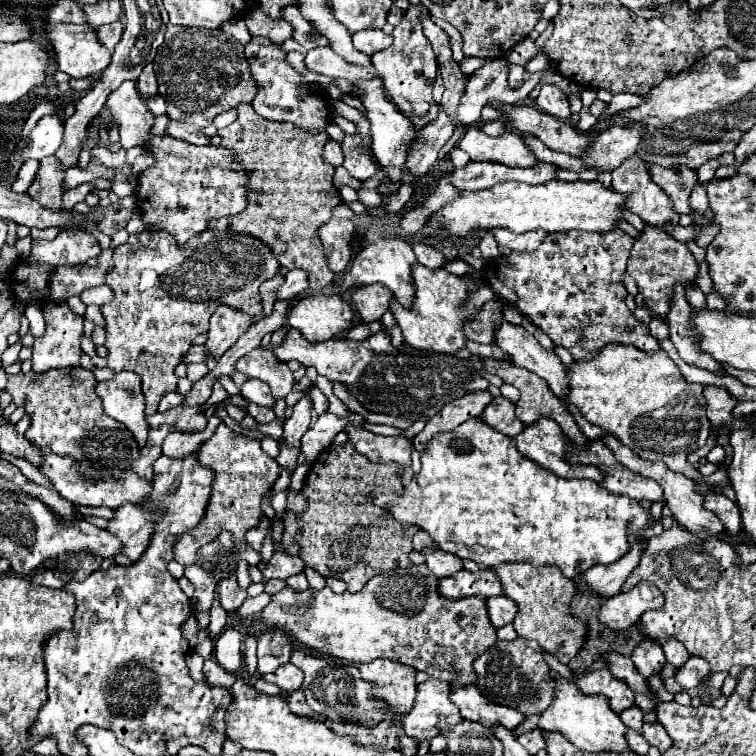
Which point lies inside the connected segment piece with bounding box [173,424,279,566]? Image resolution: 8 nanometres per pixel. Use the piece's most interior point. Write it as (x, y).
(243, 472)

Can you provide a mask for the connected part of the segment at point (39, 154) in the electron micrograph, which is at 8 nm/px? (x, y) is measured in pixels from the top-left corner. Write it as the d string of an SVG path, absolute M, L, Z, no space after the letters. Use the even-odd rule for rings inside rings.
M57 114L53 116L43 116L37 126L31 130L29 134L29 146L19 150L19 154L29 160L29 158L35 158L35 160L41 160L45 156L53 156L57 152L57 148L63 144L63 122Z

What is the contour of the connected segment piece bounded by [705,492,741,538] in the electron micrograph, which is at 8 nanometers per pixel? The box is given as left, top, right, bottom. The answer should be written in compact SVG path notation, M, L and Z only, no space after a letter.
M707 494L705 496L705 508L709 508L711 512L715 512L719 516L719 520L725 524L725 534L729 538L739 536L741 532L741 516L739 516L739 508L733 500L729 500L723 494Z

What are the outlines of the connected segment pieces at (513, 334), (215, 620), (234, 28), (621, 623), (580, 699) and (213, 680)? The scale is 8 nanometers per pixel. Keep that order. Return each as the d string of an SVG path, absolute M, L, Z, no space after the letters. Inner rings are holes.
M503 320L495 330L493 344L509 354L509 360L513 364L539 375L554 395L565 402L569 391L567 368L553 350L545 350L523 326L511 324L507 320Z
M215 592L215 600L213 600L213 606L211 606L211 624L209 624L209 628L207 628L207 632L209 632L209 636L211 636L213 640L223 632L225 622L227 622L227 612L219 606L219 602L217 602L217 592Z
M233 18L233 20L227 20L221 24L221 30L225 34L231 34L235 36L241 44L247 44L247 40L251 38L251 34L247 36L247 28L245 28L245 20L243 18Z
M641 582L629 592L619 592L603 602L599 608L599 622L613 632L627 630L633 626L643 612L657 610L663 606L663 594L655 584Z
M557 680L555 682L555 698L547 710L539 714L539 728L547 732L561 732L571 744L585 752L621 752L627 750L627 740L625 740L625 730L627 726L619 718L617 712L609 708L609 700L601 694L581 694L575 684L567 684L567 680Z
M213 658L211 660L205 660L203 674L205 674L205 682L209 686L221 686L221 688L231 688L235 684L235 680L239 678L237 674L227 672L225 668L221 668Z

